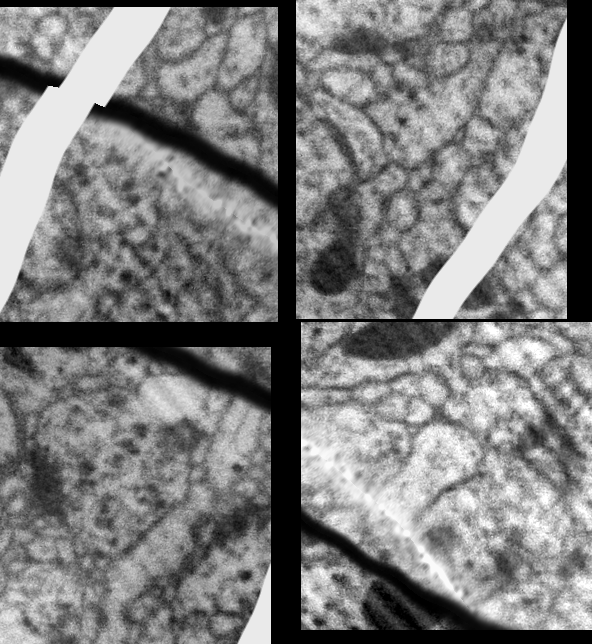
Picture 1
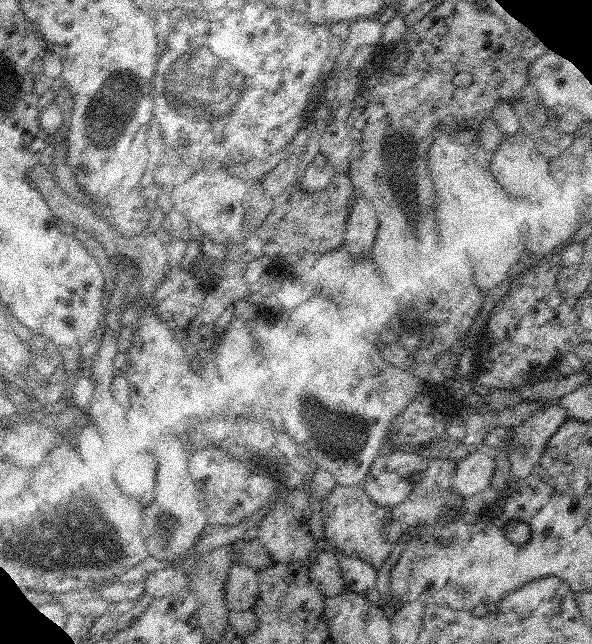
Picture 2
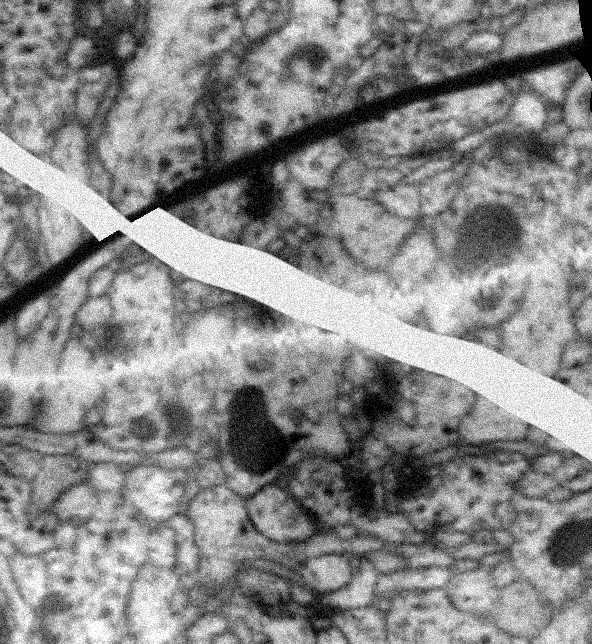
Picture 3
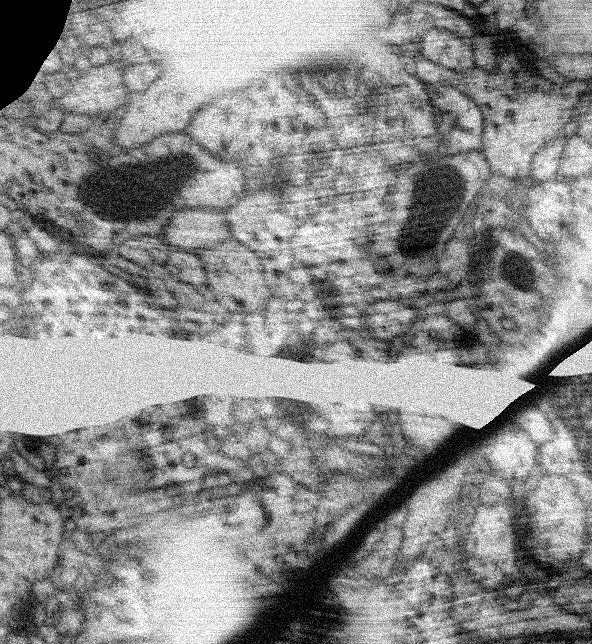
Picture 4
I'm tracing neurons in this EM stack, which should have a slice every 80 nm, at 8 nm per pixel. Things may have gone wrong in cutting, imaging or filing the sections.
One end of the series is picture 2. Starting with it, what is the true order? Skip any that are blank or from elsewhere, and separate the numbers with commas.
2, 3, 4, 1

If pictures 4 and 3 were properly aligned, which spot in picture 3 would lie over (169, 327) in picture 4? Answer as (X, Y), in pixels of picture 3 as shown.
(374, 143)

